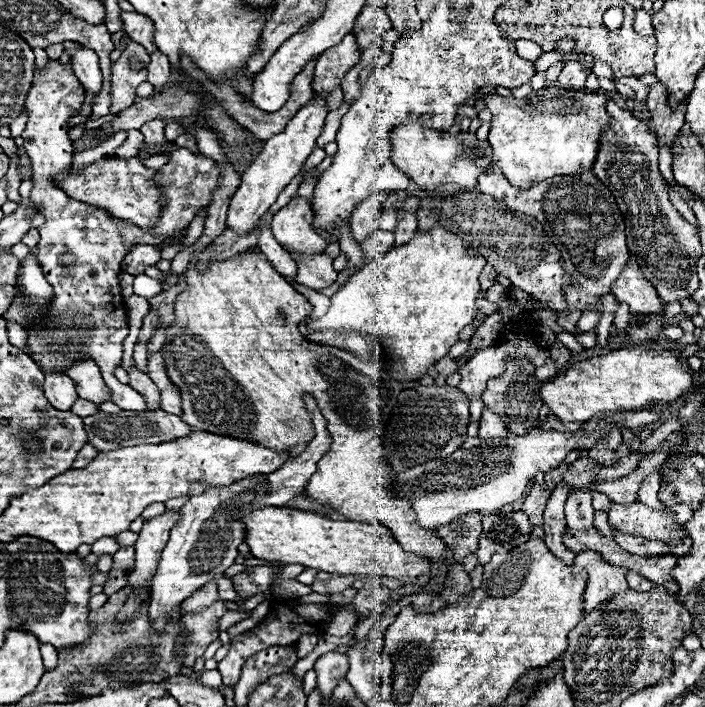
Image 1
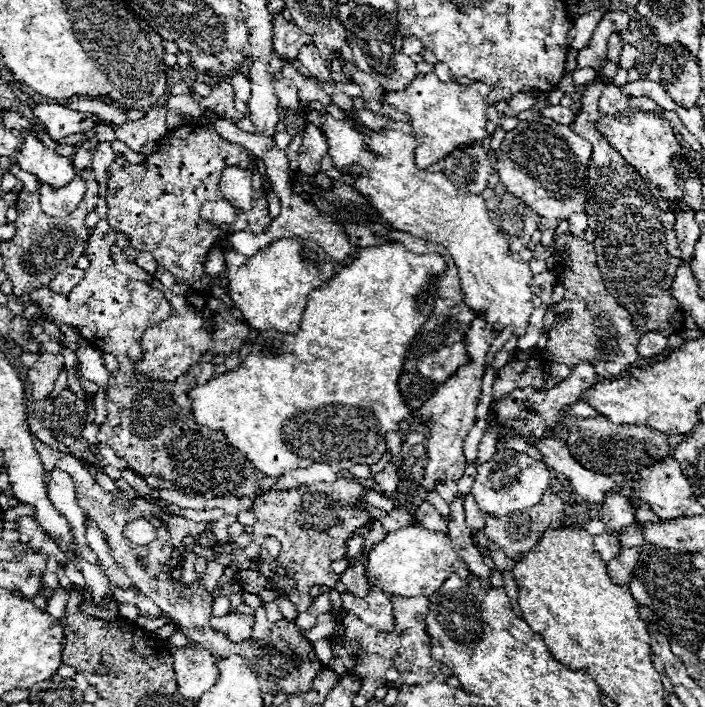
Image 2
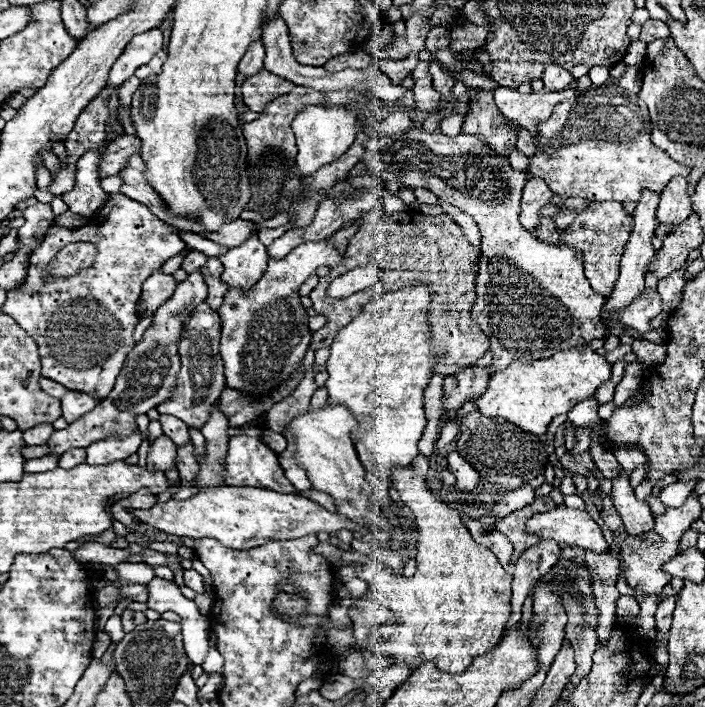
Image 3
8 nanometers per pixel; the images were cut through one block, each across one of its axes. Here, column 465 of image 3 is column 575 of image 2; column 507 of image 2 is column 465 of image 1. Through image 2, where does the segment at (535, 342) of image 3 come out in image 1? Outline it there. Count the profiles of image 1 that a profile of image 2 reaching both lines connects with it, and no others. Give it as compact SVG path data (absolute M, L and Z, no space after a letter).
M408 118L390 132L392 162L412 178L422 190L436 190L438 184L454 182L464 190L474 192L476 178L492 164L492 148L488 142L480 142L470 132L452 136L450 132L438 132L424 124L422 118Z

